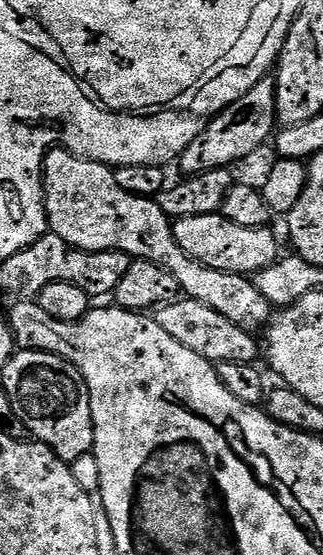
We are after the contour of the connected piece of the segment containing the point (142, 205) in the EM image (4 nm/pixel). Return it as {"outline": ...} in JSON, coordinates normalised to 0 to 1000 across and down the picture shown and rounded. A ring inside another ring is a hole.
{"outline":[[[164,267],[136,285],[136,373],[149,384],[149,411],[204,440],[266,454],[378,454],[412,468],[474,472],[551,505],[560,524],[579,535],[638,548],[638,555],[663,555],[663,562],[687,562],[712,584],[737,584],[774,605],[805,586],[814,589],[836,573],[830,542],[799,526],[789,506],[777,499],[712,490],[675,490],[663,483],[638,483],[638,476],[613,476],[613,468],[582,465],[563,447],[551,447],[551,432],[539,432],[533,400],[508,386],[483,360],[430,357],[381,339],[365,339],[359,308],[325,299],[319,292],[282,292],[272,285],[241,285],[214,270]]]}

